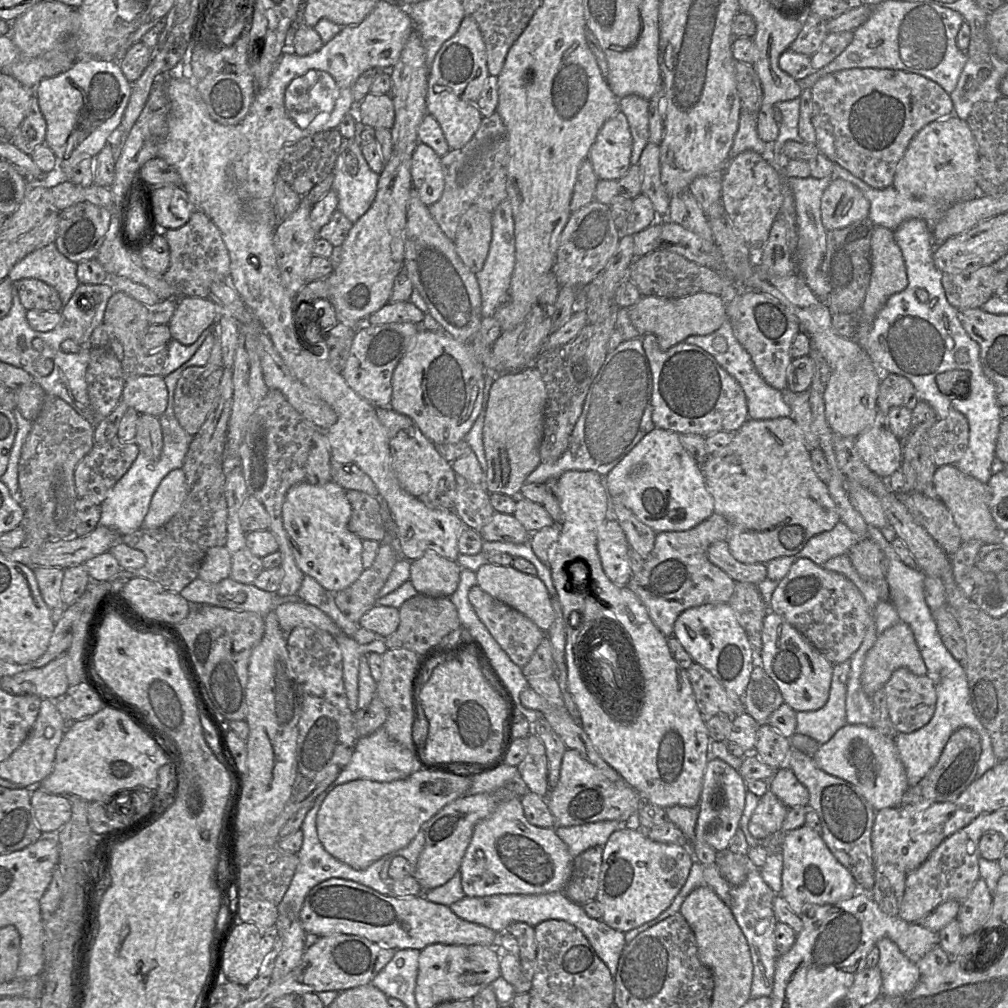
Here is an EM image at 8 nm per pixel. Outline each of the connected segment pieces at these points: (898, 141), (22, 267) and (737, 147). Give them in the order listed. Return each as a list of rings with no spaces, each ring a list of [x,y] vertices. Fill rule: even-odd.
[[[851,68],[819,79],[811,88],[811,123],[816,134],[815,145],[831,162],[875,189],[893,184],[898,164],[911,139],[925,125],[953,114],[953,104],[934,81],[924,76],[892,69]]]
[[[52,242],[45,247],[33,251],[16,263],[10,270],[8,279],[13,283],[25,278],[41,280],[57,290],[62,305],[65,306],[79,285],[79,281],[76,276],[77,266],[77,263],[72,262],[62,255],[58,251],[55,243]]]
[[[741,109],[737,131],[728,154],[728,162],[740,153],[751,150],[760,154],[764,159],[768,157],[767,162],[772,163],[773,143],[765,143],[758,137],[757,116]]]

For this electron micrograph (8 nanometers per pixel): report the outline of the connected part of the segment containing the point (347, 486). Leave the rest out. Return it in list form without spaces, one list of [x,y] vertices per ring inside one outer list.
[[[331,459],[331,479],[344,490],[357,490],[372,497],[379,497],[371,478],[352,463],[340,463]]]

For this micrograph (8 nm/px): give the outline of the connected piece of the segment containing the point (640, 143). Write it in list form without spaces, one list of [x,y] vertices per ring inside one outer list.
[[[628,95],[619,99],[619,110],[627,118],[632,134],[631,165],[637,165],[641,153],[649,142],[649,101],[638,95]]]

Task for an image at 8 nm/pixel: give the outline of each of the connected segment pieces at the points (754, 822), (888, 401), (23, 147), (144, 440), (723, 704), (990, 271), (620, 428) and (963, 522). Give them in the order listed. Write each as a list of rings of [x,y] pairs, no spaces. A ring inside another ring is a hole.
[[[771,791],[759,798],[750,818],[748,829],[756,839],[766,839],[771,834],[782,831],[782,824],[789,808]]]
[[[892,373],[883,375],[878,389],[877,411],[888,413],[895,406],[912,410],[919,400],[914,385],[906,377]]]
[[[34,95],[26,117],[8,140],[25,154],[31,155],[38,145],[45,143],[46,130],[46,120]]]
[[[140,414],[134,442],[140,453],[151,461],[158,461],[163,448],[162,430],[158,417]]]
[[[693,662],[686,672],[698,708],[705,718],[716,714],[735,717],[744,711],[743,697],[731,697],[719,681],[703,666]]]
[[[986,265],[972,272],[942,273],[941,281],[948,302],[959,313],[981,308],[995,294],[997,272],[992,265]]]
[[[642,339],[625,340],[616,349],[609,351],[591,383],[583,411],[571,433],[568,449],[555,462],[541,462],[528,475],[526,482],[546,483],[548,480],[556,480],[564,472],[570,470],[592,470],[605,477],[646,434],[656,427],[652,420],[652,388],[652,373]]]
[[[953,464],[937,467],[932,484],[938,498],[953,515],[954,521],[959,528],[962,542],[971,540],[981,541],[984,544],[999,542],[1002,532],[996,526],[988,507],[989,490],[987,484],[963,473]]]

